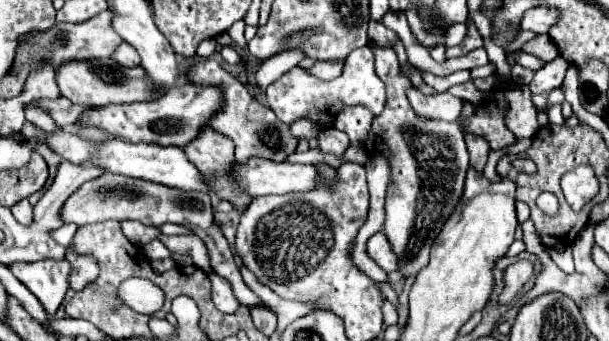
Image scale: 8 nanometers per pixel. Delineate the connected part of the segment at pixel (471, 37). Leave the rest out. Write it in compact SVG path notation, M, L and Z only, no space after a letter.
M469 21L469 31L467 31L465 39L463 39L459 45L447 47L445 57L447 57L447 59L451 59L451 57L461 57L461 55L467 55L469 51L473 51L473 49L477 49L477 47L481 47L481 45L483 45L483 39L479 37L479 31L475 29L475 25Z

